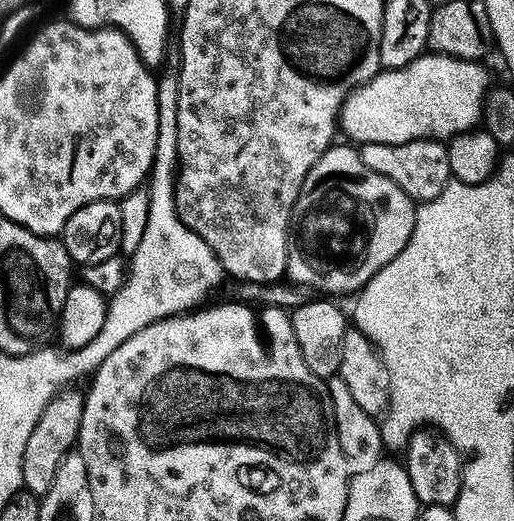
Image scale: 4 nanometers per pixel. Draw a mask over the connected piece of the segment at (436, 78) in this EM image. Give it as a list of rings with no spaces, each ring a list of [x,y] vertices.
[[[422,53],[409,64],[392,69],[382,69],[371,81],[349,92],[341,106],[339,127],[350,135],[354,144],[406,143],[416,139],[448,141],[464,131],[474,130],[482,122],[485,96],[490,90],[489,75],[480,62],[457,59],[453,55]]]

